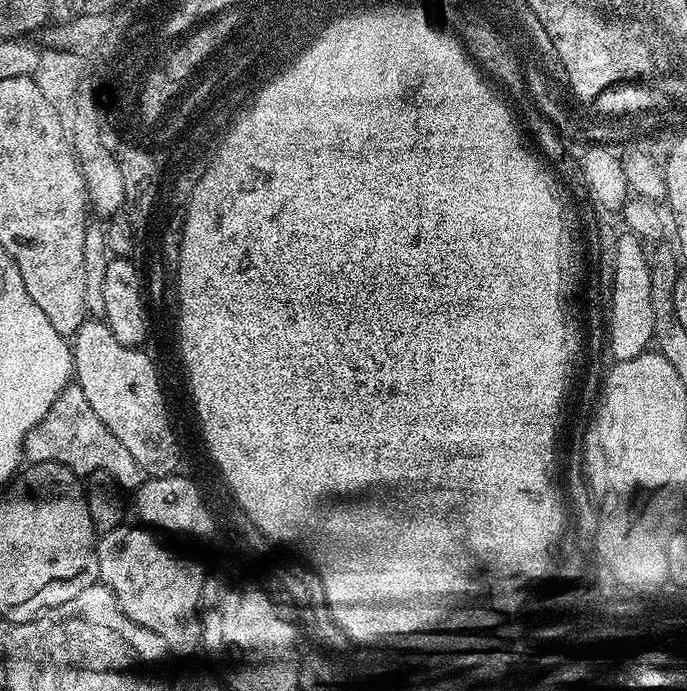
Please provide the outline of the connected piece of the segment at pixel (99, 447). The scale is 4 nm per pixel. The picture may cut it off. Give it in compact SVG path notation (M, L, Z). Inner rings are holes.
M72 382L58 394L54 406L46 410L42 422L30 430L24 440L24 460L34 464L65 464L71 472L81 478L87 478L93 472L108 472L114 477L121 489L135 490L141 488L146 479L142 466L134 462L134 457L110 430L106 430L102 418L94 414L86 394L82 394L79 384Z

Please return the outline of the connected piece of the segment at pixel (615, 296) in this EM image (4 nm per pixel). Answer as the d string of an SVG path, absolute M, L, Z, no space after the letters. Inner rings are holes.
M624 230L612 252L612 298L606 317L606 348L613 361L638 358L653 343L654 310L650 310L651 263L642 254L642 239Z

